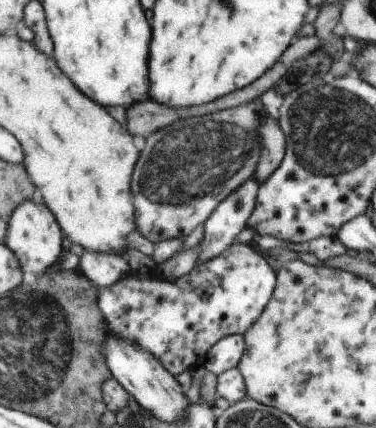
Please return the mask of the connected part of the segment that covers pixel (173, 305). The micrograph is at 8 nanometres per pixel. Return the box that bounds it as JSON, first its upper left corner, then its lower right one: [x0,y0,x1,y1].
[96,242,274,375]

